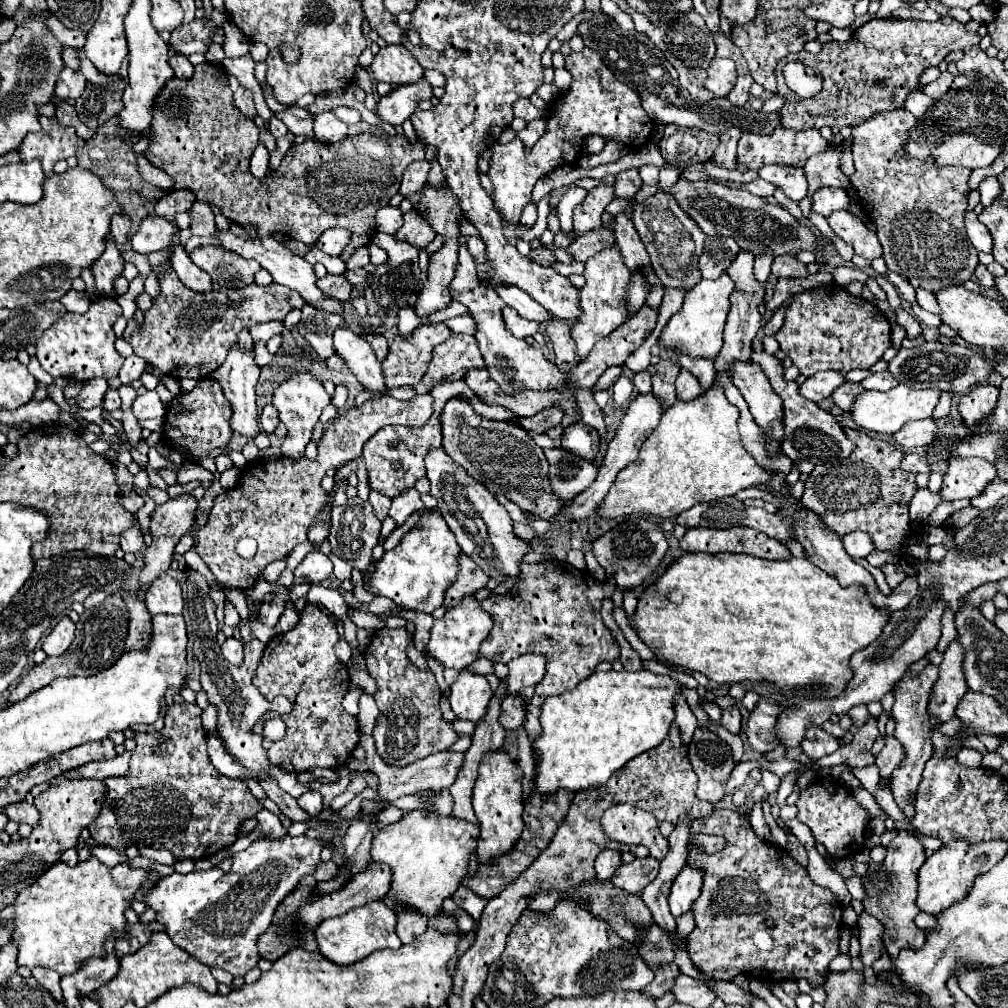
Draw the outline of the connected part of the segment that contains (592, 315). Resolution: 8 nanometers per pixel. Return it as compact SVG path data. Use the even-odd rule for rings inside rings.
M616 245L602 249L596 257L590 257L584 269L586 285L580 289L580 311L582 315L572 325L572 339L576 341L578 355L584 359L592 345L596 345L600 339L608 337L614 329L618 329L626 321L626 307L624 307L624 295L626 285L630 281L630 269L624 265L624 257Z

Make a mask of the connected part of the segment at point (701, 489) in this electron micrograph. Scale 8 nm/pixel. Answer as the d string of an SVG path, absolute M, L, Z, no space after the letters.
M718 383L694 401L676 401L642 443L638 459L618 473L596 513L608 521L632 515L674 519L696 503L716 501L766 483L770 475L756 465L740 443L738 415Z

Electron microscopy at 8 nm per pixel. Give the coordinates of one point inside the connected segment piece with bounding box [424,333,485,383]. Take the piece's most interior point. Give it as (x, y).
(460, 351)

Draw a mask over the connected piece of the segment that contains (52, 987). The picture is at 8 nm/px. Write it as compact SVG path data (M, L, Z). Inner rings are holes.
M40 967L40 969L34 969L32 971L32 977L36 981L40 981L40 985L44 985L52 993L52 997L56 997L58 1001L64 1001L62 989L60 989L60 975L56 971L46 969L46 967Z

